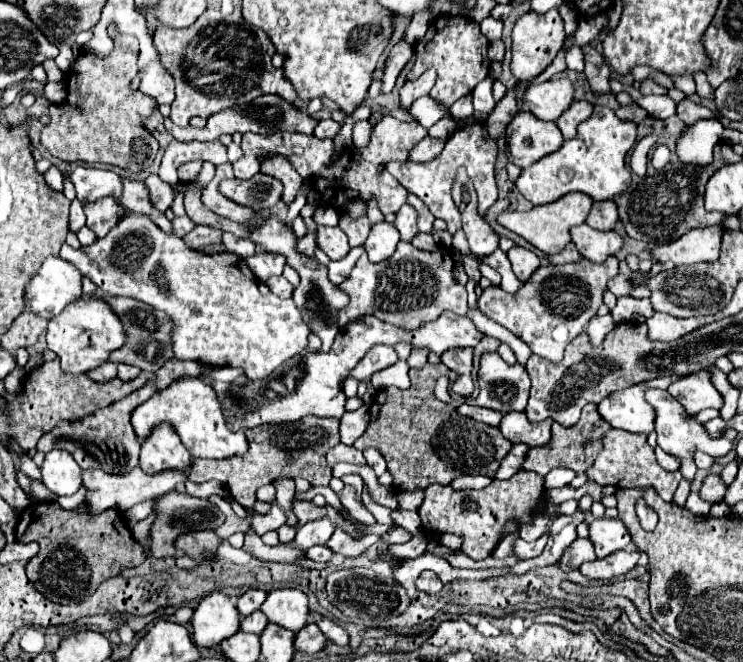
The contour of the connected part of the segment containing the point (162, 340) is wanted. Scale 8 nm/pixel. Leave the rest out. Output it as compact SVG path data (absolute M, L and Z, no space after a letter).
M106 298L106 302L112 306L112 310L118 314L118 318L122 320L126 334L128 334L128 342L110 354L110 362L122 362L122 364L130 364L130 366L138 366L146 372L156 372L162 368L164 362L168 362L170 358L174 358L174 352L170 350L170 330L172 330L172 322L168 314L156 312L152 306L136 302L134 298Z

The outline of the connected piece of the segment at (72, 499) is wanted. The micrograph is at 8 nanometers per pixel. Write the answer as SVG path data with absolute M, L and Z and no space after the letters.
M80 488L74 496L68 496L68 498L58 498L56 502L66 508L66 510L72 510L72 508L78 508L80 502L84 502L84 496L86 496L86 488Z

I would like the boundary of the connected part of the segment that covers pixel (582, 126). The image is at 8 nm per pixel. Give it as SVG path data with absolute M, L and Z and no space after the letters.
M594 106L588 120L578 124L576 138L566 140L556 152L544 156L540 164L522 170L516 180L518 190L532 204L550 204L568 192L588 194L592 200L612 200L630 186L632 172L626 168L626 154L636 144L636 124L622 122L608 106Z

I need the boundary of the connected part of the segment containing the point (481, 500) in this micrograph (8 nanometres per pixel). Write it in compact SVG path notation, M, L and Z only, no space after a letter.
M516 472L510 480L492 480L482 490L452 490L450 486L432 484L424 490L424 502L418 510L422 518L422 530L426 534L456 534L464 538L462 552L472 560L484 560L494 550L502 528L508 520L518 518L522 524L530 522L542 510L544 478L534 472Z

